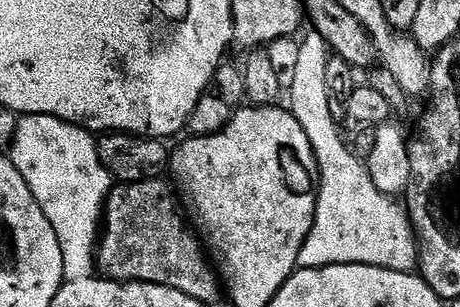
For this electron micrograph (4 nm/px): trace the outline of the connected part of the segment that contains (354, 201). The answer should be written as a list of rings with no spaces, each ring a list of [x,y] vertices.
[[[313,31],[307,32],[308,35],[299,42],[299,60],[297,60],[297,69],[295,70],[295,78],[293,80],[293,86],[288,92],[288,109],[296,117],[296,121],[300,123],[300,127],[304,133],[308,136],[313,149],[313,153],[316,155],[316,161],[318,162],[318,204],[316,205],[316,213],[314,214],[314,224],[310,230],[309,237],[304,241],[304,245],[300,249],[300,257],[298,258],[298,267],[331,267],[332,265],[340,265],[341,263],[359,263],[360,265],[372,265],[373,267],[383,267],[384,269],[392,269],[393,271],[409,271],[413,272],[418,265],[418,240],[414,238],[414,227],[410,224],[410,217],[406,213],[406,208],[397,198],[380,193],[380,189],[376,189],[376,185],[372,185],[372,177],[368,173],[365,162],[355,157],[353,150],[348,146],[344,140],[340,139],[340,135],[336,129],[336,120],[332,117],[332,113],[329,112],[328,104],[328,89],[327,89],[327,61],[330,58],[330,50],[324,39]]]

